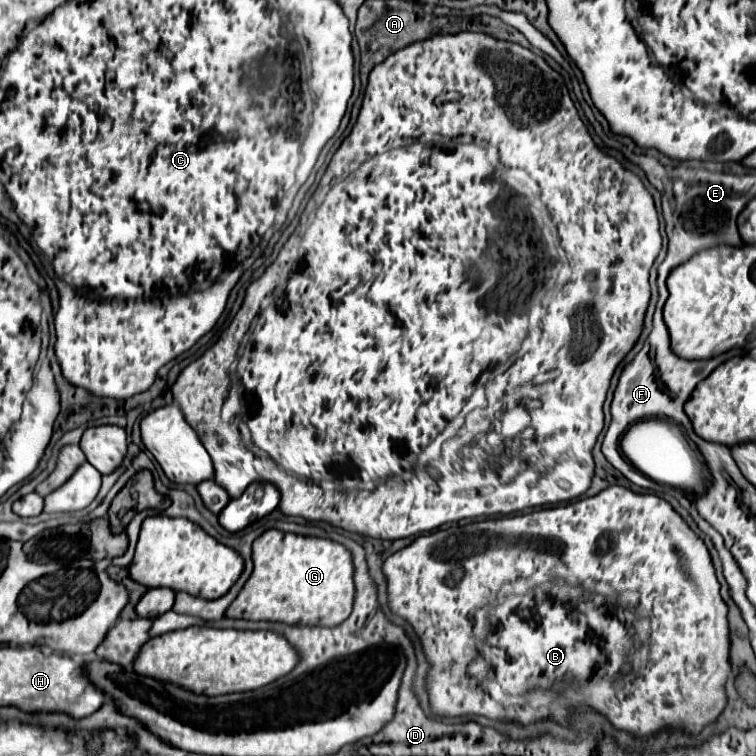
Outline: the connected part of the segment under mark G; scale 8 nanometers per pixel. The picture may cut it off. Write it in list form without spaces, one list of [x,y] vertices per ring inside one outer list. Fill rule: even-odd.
[[[271,529],[253,541],[253,573],[225,611],[225,617],[337,627],[351,615],[353,597],[353,563],[343,545]]]

